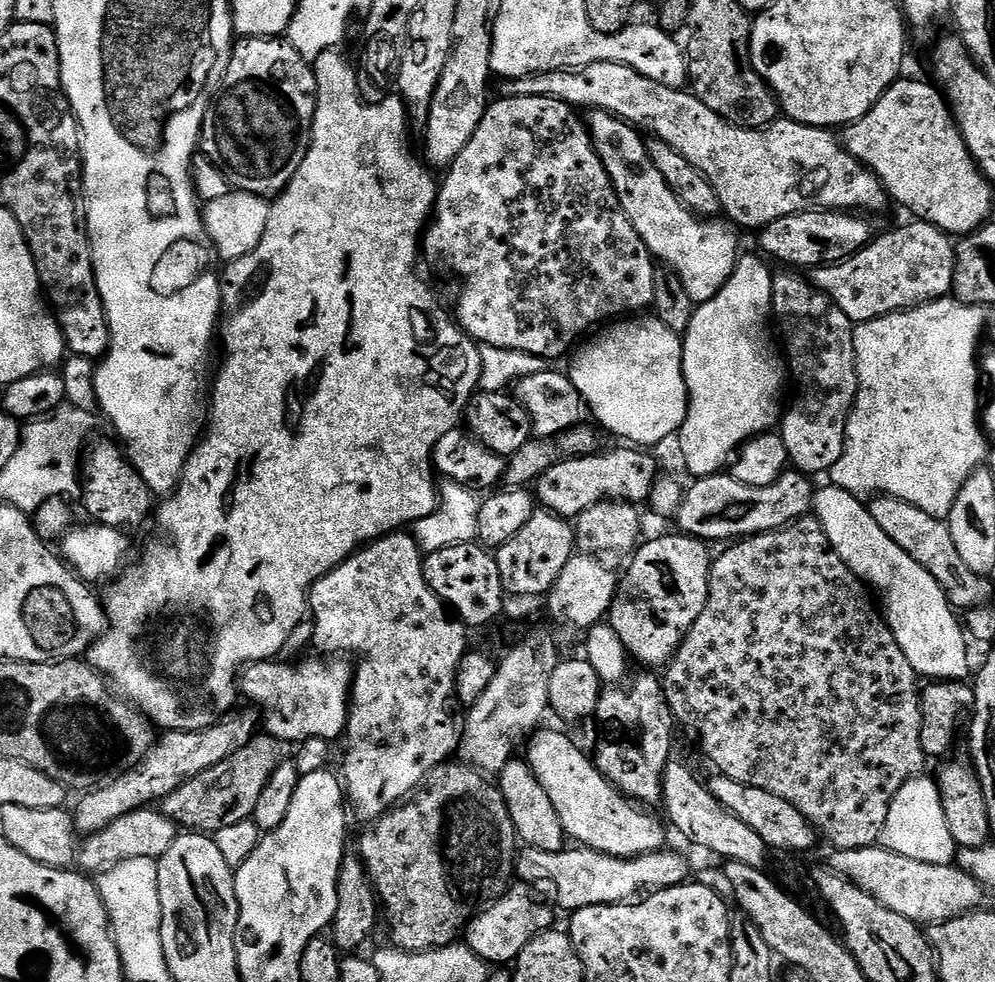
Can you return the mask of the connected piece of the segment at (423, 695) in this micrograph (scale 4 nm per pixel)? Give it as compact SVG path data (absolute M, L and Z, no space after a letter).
M404 530L392 532L380 540L373 540L371 544L361 548L359 552L353 552L339 568L335 568L333 572L329 572L327 576L323 576L321 580L313 584L310 589L310 616L311 619L316 619L316 625L312 628L312 640L316 643L317 650L320 651L317 653L344 654L340 652L353 652L354 655L360 656L360 672L358 668L354 676L350 697L350 711L346 729L348 753L344 756L342 783L346 789L346 800L351 811L353 813L356 811L364 819L364 822L371 822L409 799L412 793L427 780L431 772L440 764L445 763L451 757L448 756L451 752L453 755L459 749L462 712L459 712L461 709L458 707L456 698L456 671L462 662L464 653L469 651L468 635L470 632L464 621L453 615L444 601L438 598L438 594L434 594L434 590L430 590L424 577L424 556L420 551L420 545L416 543L415 535Z

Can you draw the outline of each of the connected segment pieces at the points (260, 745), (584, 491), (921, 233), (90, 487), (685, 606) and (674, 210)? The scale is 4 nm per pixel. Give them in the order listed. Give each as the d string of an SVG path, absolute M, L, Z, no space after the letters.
M257 734L249 744L232 754L230 758L223 759L217 766L203 771L198 778L191 779L190 782L184 783L178 790L168 795L164 801L161 801L160 810L164 816L171 820L172 823L189 831L196 831L200 834L215 834L247 819L251 819L255 812L256 804L266 788L273 772L277 770L280 763L284 760L282 755L283 745L281 741L267 734Z
M620 446L617 452L607 452L601 450L594 456L579 456L573 460L563 460L554 466L550 466L550 470L542 473L539 480L534 485L534 496L537 501L547 511L555 512L558 516L565 518L575 518L583 514L586 510L590 510L590 506L601 502L616 501L627 502L639 505L640 500L647 501L652 494L652 484L658 479L658 471L656 472L656 460L652 456L647 456L647 451L637 450L632 446Z
M913 219L911 223L904 224L885 236L877 235L871 243L849 256L847 260L841 260L839 264L826 264L811 269L812 285L819 292L825 292L838 306L838 310L842 310L842 314L846 314L846 318L852 320L853 325L877 320L892 312L906 312L910 308L919 308L922 304L945 299L951 293L956 265L953 237L926 220Z
M115 439L100 440L87 449L82 460L82 501L91 519L107 528L140 528L154 516L153 492L138 474L138 470L128 461L121 445Z
M675 535L645 539L637 547L628 573L619 581L610 613L611 626L629 657L635 663L649 664L652 670L672 659L708 601L708 575L713 561L708 556L709 545L695 536Z
M599 110L589 111L586 123L592 144L602 158L602 166L606 166L606 174L610 174L618 202L626 218L630 218L630 226L638 230L638 238L642 238L648 251L663 267L678 274L693 304L710 302L718 290L726 286L742 255L737 229L728 222L719 224L721 221L716 218L698 217L685 208L674 190L670 190L666 178L658 174L658 166L650 162L645 137L632 125Z

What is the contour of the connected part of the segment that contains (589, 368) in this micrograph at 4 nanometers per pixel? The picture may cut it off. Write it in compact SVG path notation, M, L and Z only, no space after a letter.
M652 314L609 323L596 335L571 357L572 369L566 372L587 411L592 411L591 419L605 433L613 432L632 446L660 444L667 436L675 437L688 413L681 337Z

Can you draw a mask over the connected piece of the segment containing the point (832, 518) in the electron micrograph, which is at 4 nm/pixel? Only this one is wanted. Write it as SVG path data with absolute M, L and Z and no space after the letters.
M835 486L827 487L816 488L816 497L812 499L815 519L820 521L822 530L826 530L826 538L830 538L830 546L834 546L838 558L842 558L842 562L850 566L852 573L859 580L863 580L878 597L884 621L890 626L898 646L902 646L902 654L906 654L910 666L914 666L917 677L927 678L932 682L967 681L970 640L963 623L958 619L952 605L948 603L942 586L934 582L930 570L918 566L918 562L914 562L914 558L910 558L910 554L906 554L906 550L902 550L902 546L898 546L898 542L894 542L886 534L886 530L882 530L882 526L874 522L874 518L870 518L865 501L861 497L852 496L846 490Z

